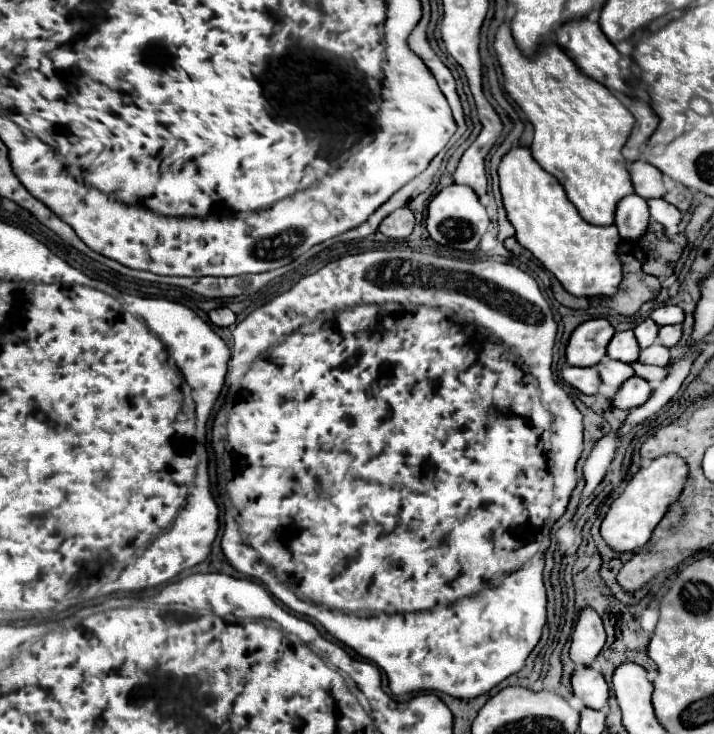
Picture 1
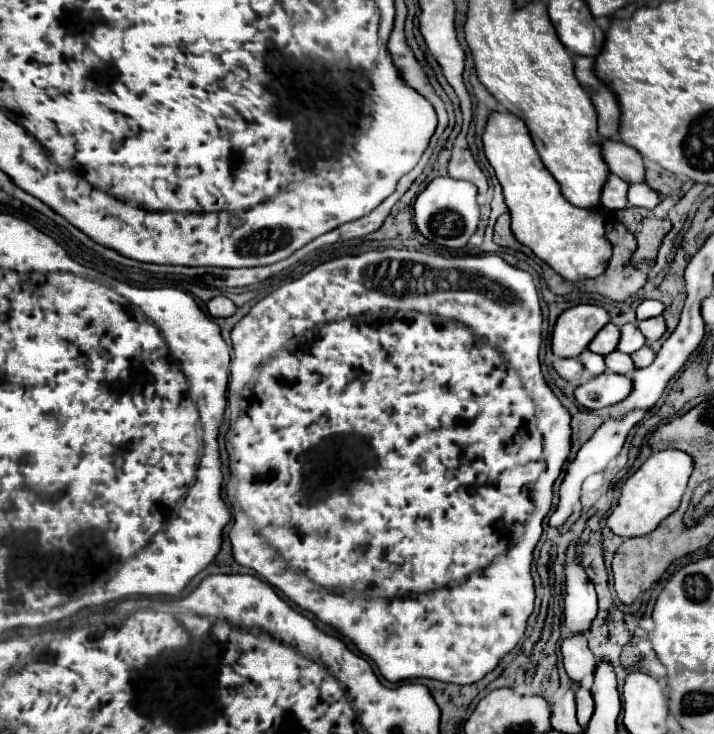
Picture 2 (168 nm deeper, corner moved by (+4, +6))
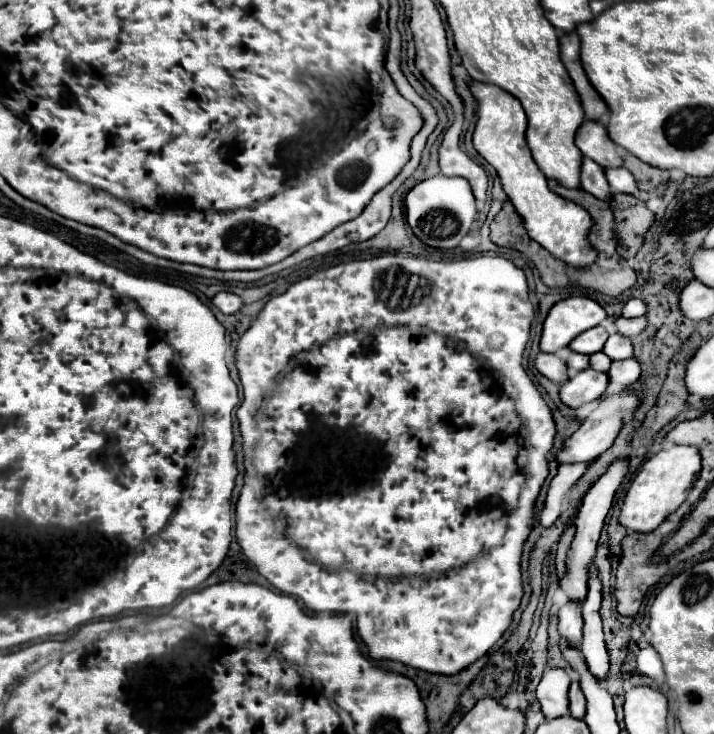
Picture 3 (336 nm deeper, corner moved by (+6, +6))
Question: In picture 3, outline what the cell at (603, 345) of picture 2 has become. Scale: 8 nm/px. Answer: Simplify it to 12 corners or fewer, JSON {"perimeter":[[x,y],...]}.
{"perimeter":[[605,327],[583,331],[569,343],[575,353],[601,351],[607,337]]}

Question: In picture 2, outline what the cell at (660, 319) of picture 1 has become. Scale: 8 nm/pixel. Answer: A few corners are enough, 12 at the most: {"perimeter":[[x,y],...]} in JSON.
{"perimeter":[[643,301],[637,307],[639,321],[663,315],[661,301]]}

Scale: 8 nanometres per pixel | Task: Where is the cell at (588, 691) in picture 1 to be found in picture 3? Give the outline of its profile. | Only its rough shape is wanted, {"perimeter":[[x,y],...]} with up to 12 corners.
{"perimeter":[[581,603],[559,609],[559,635],[575,647],[581,641]]}

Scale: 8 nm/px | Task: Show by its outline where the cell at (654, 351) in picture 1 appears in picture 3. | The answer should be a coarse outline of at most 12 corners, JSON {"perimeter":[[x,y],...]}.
{"perimeter":[[635,359],[613,361],[609,383],[629,387],[641,375]]}

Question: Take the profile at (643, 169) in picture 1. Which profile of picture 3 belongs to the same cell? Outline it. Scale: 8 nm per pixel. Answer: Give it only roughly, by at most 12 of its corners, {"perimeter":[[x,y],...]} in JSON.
{"perimeter":[[583,121],[575,145],[603,169],[621,167],[601,121]]}

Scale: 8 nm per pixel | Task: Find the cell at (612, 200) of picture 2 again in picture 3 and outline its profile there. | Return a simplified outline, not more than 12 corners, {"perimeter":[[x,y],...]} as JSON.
{"perimeter":[[587,157],[581,189],[597,199],[611,197],[605,169]]}

